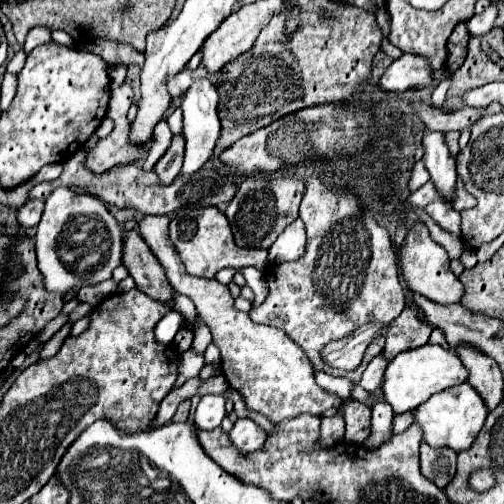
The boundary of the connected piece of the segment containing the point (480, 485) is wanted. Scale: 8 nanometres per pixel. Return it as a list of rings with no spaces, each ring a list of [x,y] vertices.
[[[487,469],[483,471],[479,471],[479,473],[473,473],[471,475],[471,487],[473,489],[479,489],[479,491],[483,491],[483,489],[489,489],[493,485],[493,477],[491,477],[491,473],[487,473]]]

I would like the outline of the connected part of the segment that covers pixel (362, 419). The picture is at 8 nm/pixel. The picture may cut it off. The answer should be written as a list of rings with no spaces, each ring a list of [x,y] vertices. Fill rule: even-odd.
[[[345,401],[339,411],[345,419],[345,441],[347,443],[363,443],[369,435],[371,427],[371,409],[359,401]]]

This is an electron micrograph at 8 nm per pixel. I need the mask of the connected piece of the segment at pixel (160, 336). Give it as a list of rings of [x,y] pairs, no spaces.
[[[175,310],[167,313],[167,315],[157,323],[157,327],[155,327],[156,340],[165,345],[171,344],[180,329],[182,319],[182,315]]]

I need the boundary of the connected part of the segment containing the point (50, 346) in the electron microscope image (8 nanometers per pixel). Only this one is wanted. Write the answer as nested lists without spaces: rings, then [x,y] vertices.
[[[65,323],[45,345],[43,345],[43,351],[41,351],[41,359],[45,359],[45,357],[53,357],[57,351],[59,351],[59,345],[63,343],[63,339],[67,337],[67,335],[71,335],[71,325],[73,323]]]

